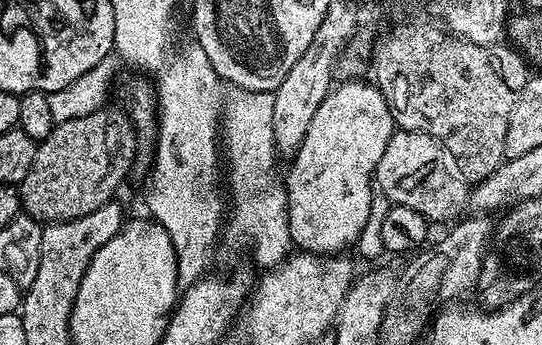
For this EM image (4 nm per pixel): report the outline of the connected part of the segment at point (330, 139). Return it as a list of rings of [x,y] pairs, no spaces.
[[[346,79],[341,82],[343,85],[338,83],[331,88],[330,94],[324,99],[324,103],[320,103],[320,107],[316,107],[316,115],[312,118],[312,123],[308,123],[308,135],[304,135],[304,143],[300,143],[296,155],[289,162],[290,174],[284,177],[284,186],[287,191],[287,213],[290,220],[291,239],[299,250],[307,253],[341,254],[346,251],[349,245],[351,248],[357,242],[360,231],[364,231],[364,223],[368,223],[372,199],[376,196],[375,190],[372,188],[374,172],[380,163],[380,155],[384,155],[384,147],[388,147],[388,139],[396,131],[396,118],[390,112],[388,103],[382,92],[379,91],[378,86],[373,83],[365,85],[364,82],[365,80],[362,79]]]

